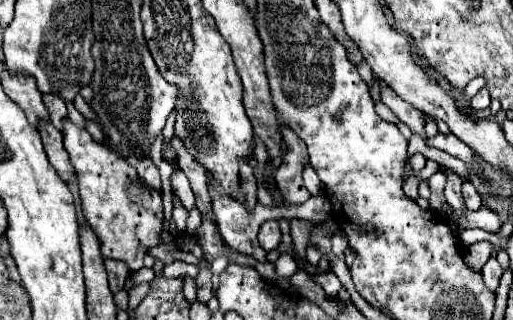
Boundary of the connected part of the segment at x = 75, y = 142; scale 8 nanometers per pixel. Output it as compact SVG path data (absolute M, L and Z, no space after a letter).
M70 120L64 122L64 148L70 154L70 162L80 180L82 210L102 244L104 258L122 260L128 272L138 272L144 264L144 256L150 248L160 244L164 226L164 210L160 192L138 178L136 168L130 166L122 156L110 150L106 144L98 144L86 130L76 128Z

